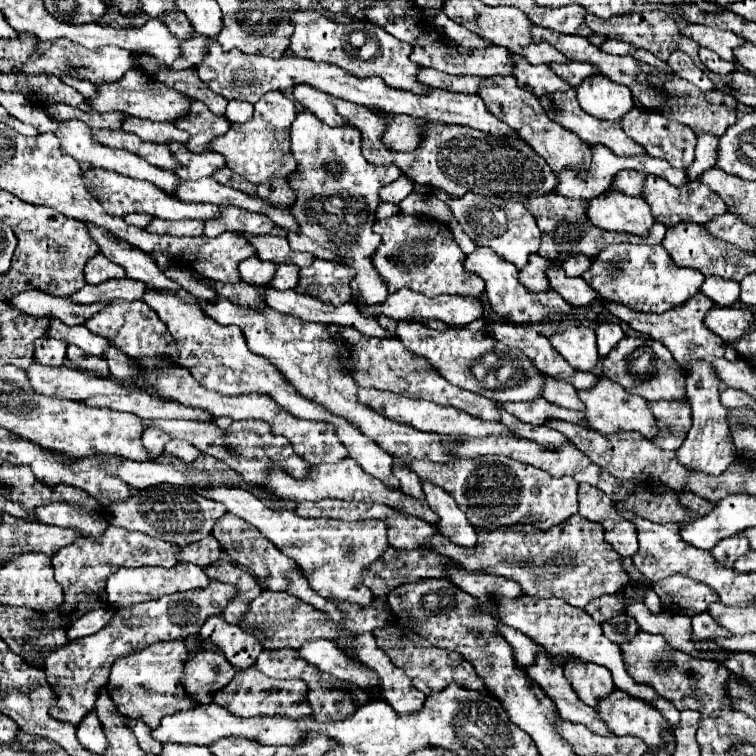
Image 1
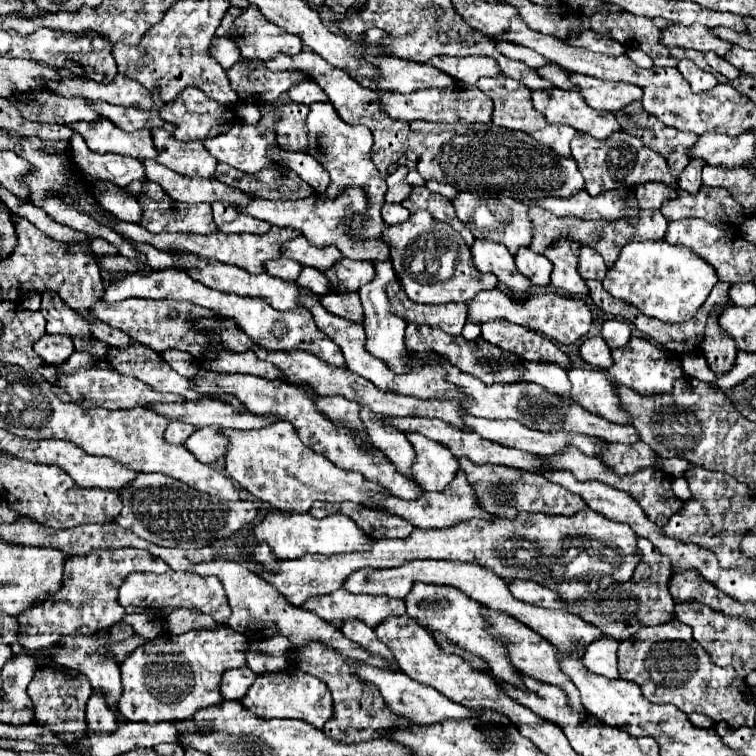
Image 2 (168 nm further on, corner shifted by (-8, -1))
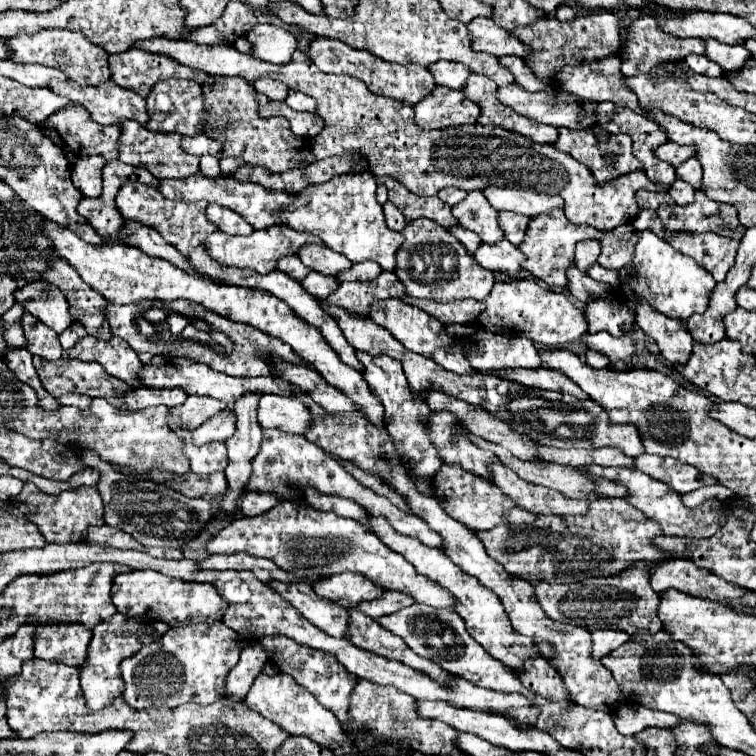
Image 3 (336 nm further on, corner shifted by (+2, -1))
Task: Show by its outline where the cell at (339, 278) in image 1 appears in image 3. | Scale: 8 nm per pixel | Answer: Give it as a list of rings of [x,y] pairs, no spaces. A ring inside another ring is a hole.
[[[362,262],[362,264],[354,264],[352,268],[338,274],[336,280],[338,282],[344,282],[344,280],[374,280],[374,278],[378,278],[378,272],[382,272],[382,268],[376,262]]]

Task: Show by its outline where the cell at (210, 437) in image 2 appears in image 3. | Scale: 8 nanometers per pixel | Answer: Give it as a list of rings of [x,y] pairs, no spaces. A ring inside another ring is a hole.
[[[214,414],[214,418],[206,420],[206,424],[198,426],[194,430],[194,444],[196,446],[204,446],[208,442],[214,442],[214,440],[228,440],[232,434],[234,434],[234,426],[236,426],[236,418],[234,414]]]

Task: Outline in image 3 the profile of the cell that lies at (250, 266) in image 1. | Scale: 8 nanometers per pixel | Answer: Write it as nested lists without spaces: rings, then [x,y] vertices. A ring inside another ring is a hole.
[[[296,254],[286,256],[286,258],[280,258],[280,260],[278,260],[278,270],[286,272],[288,276],[292,276],[292,278],[298,280],[298,282],[300,282],[300,278],[306,278],[306,274],[310,272],[310,268],[304,266],[302,260],[300,260]]]

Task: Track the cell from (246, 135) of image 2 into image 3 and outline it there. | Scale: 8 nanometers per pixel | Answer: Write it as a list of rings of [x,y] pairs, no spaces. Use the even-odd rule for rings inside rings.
[[[196,134],[196,136],[182,136],[182,150],[186,150],[188,154],[194,156],[204,156],[204,154],[212,154],[212,156],[220,156],[222,152],[222,144],[204,136],[204,134]]]

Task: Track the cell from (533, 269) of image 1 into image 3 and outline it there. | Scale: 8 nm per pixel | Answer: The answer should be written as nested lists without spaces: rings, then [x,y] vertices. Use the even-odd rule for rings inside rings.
[[[502,238],[494,246],[480,242],[478,250],[474,252],[474,258],[478,260],[480,266],[484,266],[492,272],[504,272],[504,274],[510,274],[510,276],[518,274],[520,268],[522,268],[522,262],[526,260],[524,254],[516,246],[506,242],[506,238]]]

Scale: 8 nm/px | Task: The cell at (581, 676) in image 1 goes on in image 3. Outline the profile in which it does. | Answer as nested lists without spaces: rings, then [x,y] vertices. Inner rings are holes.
[[[592,630],[592,640],[594,640],[594,650],[592,658],[600,660],[604,654],[610,654],[610,650],[616,650],[622,646],[622,642],[628,642],[630,636],[624,634],[622,630]]]

